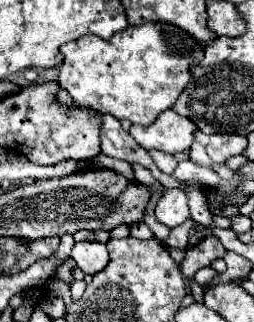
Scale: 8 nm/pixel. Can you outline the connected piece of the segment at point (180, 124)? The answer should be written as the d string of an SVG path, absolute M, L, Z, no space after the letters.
M165 110L151 126L131 126L129 130L141 148L157 148L167 154L187 150L193 144L193 132L197 132L197 126L173 110Z

